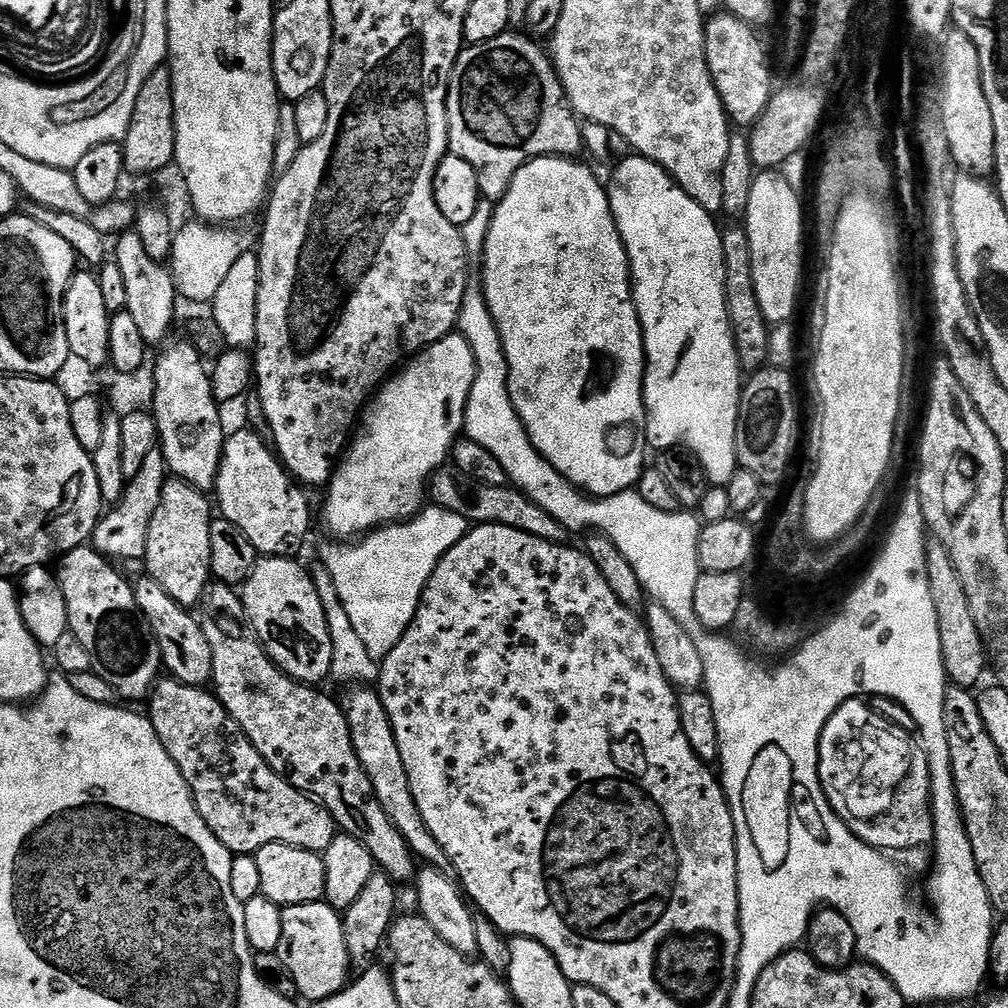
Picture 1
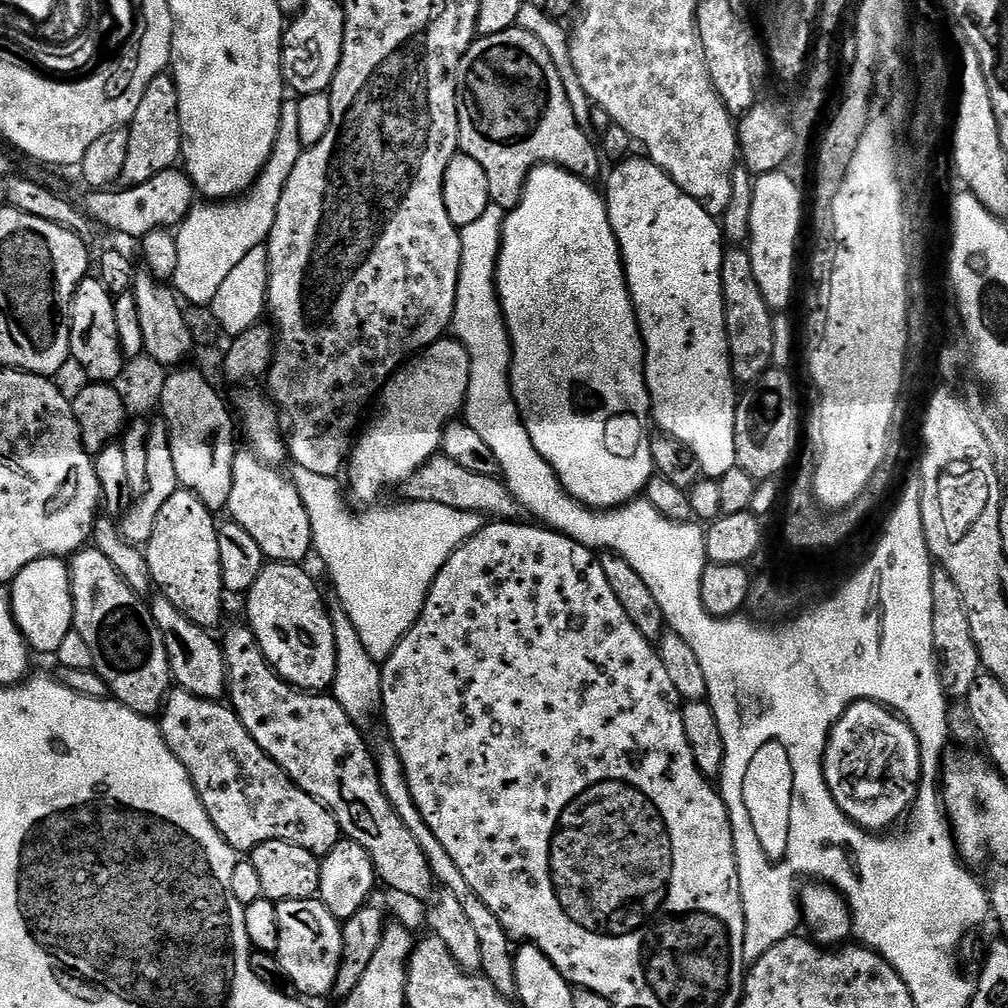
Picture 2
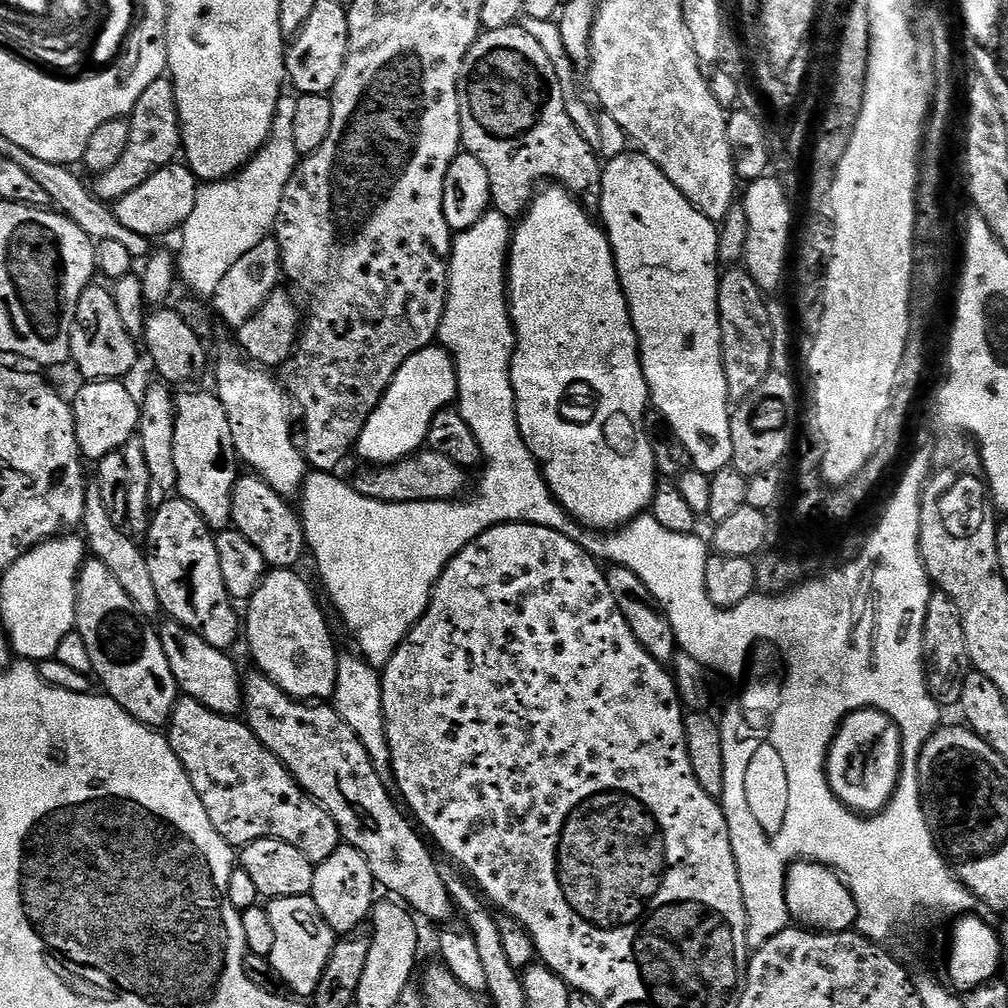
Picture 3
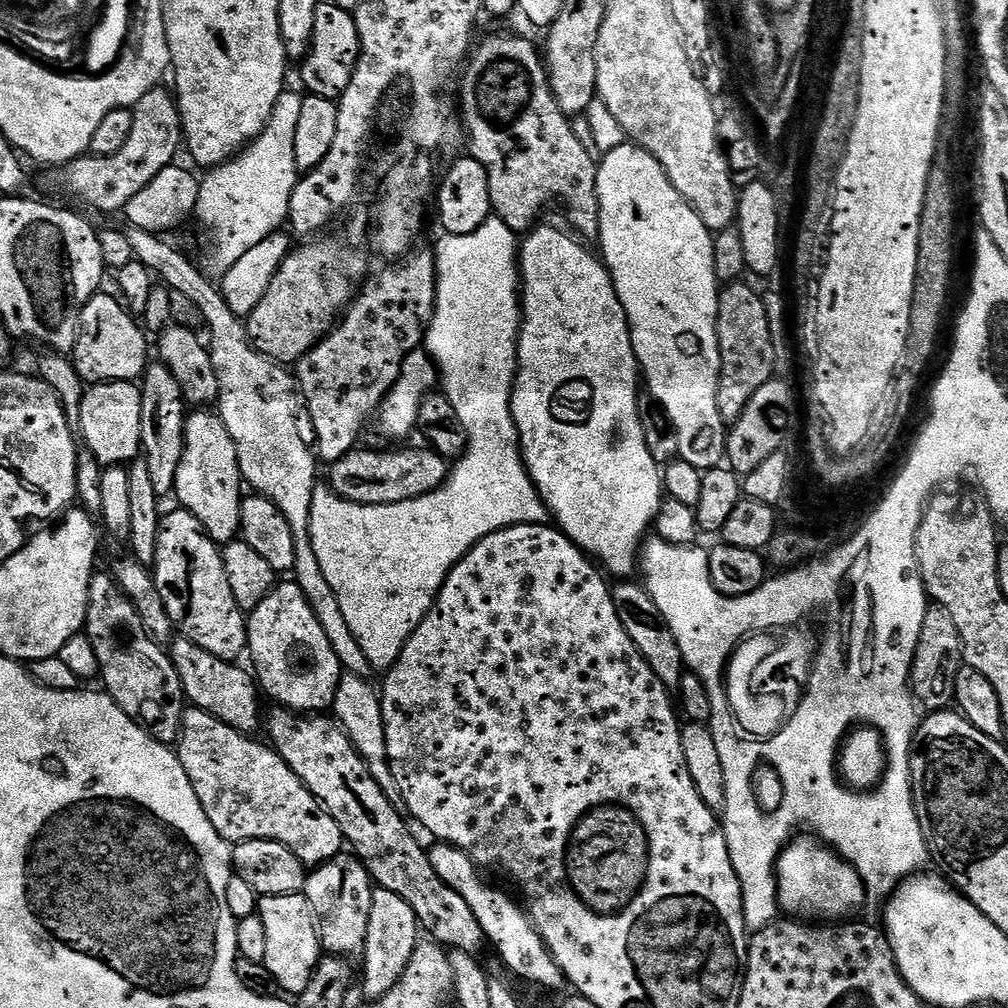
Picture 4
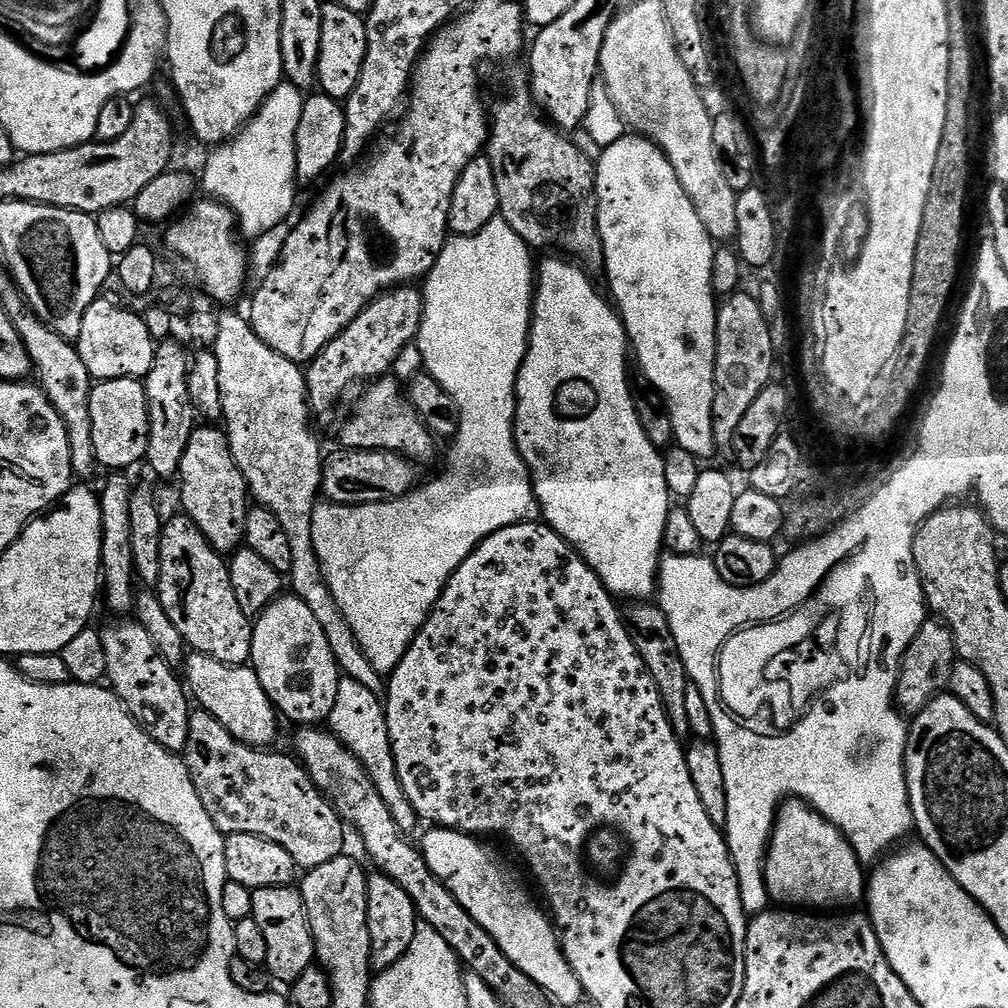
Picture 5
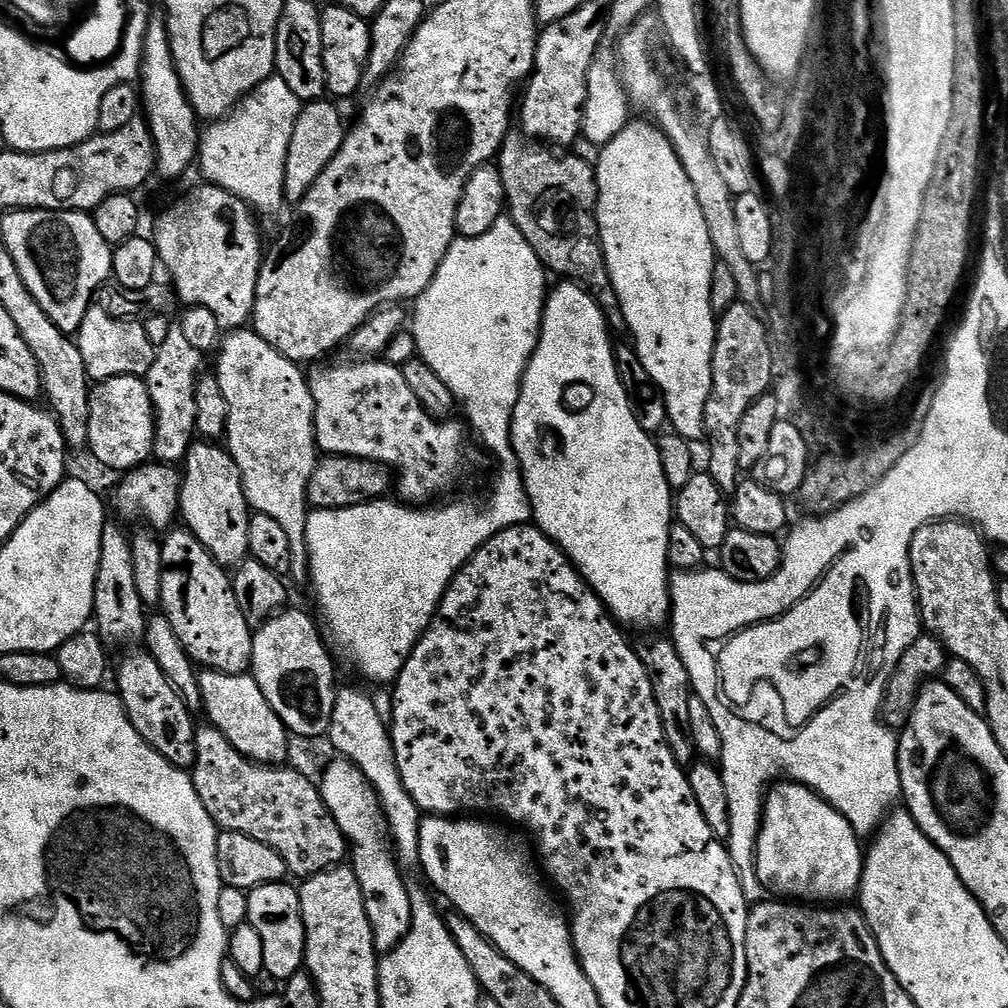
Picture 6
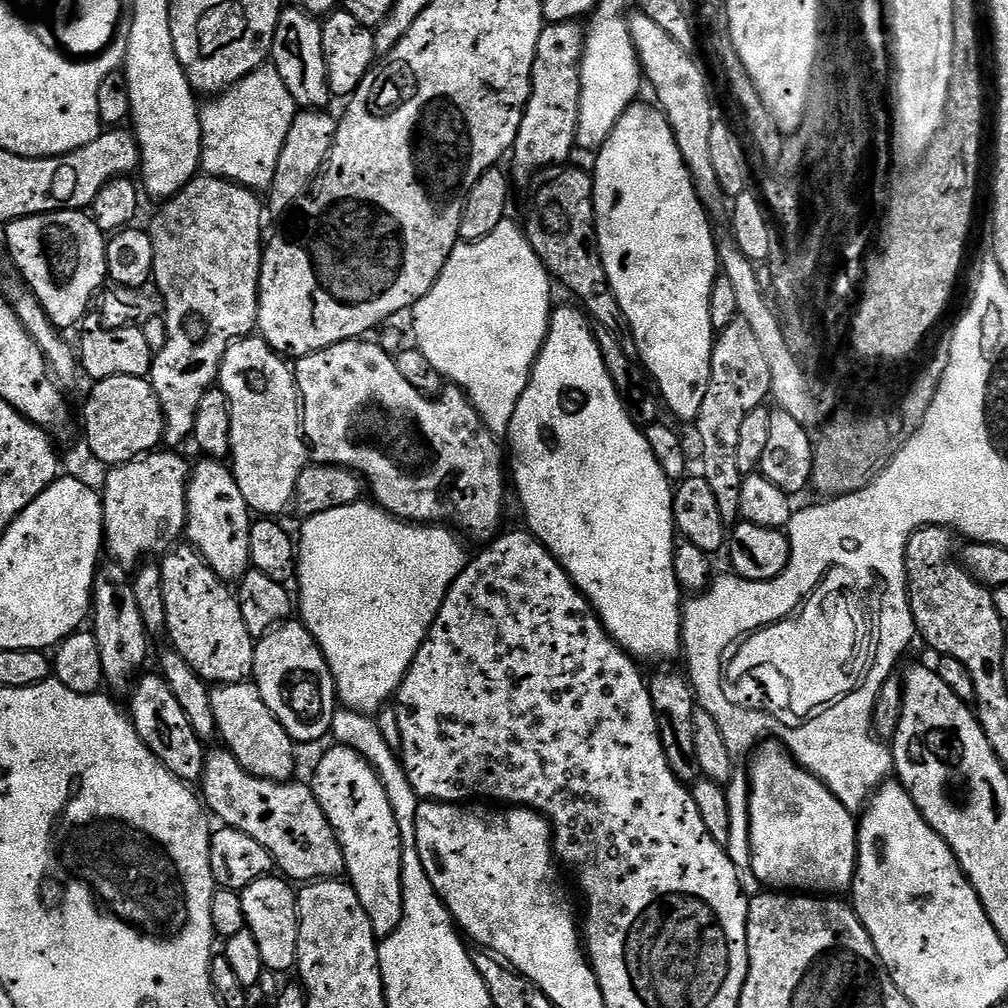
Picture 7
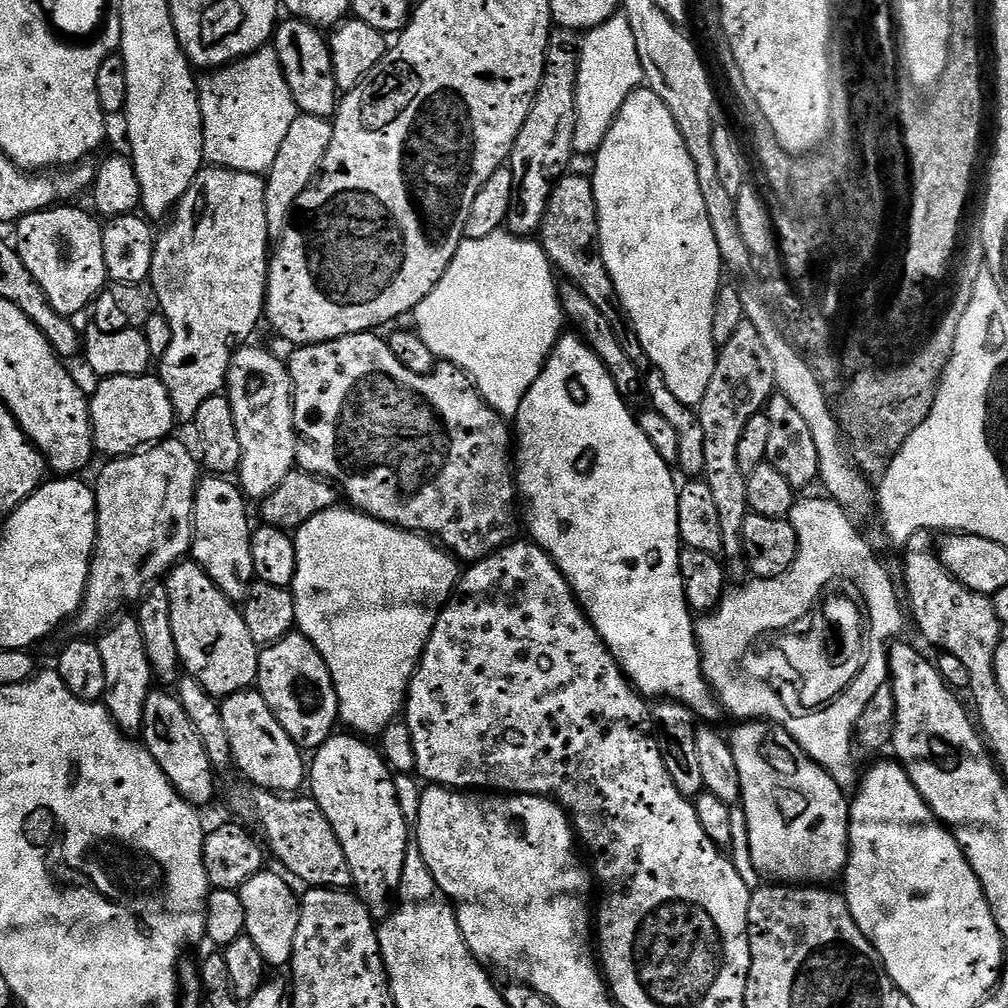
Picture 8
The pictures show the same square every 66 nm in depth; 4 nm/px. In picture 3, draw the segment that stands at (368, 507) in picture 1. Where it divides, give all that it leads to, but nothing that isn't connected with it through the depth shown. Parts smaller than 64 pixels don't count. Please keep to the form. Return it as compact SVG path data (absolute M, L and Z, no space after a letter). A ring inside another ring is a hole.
M442 346L418 350L406 362L402 370L394 374L386 394L370 414L362 434L356 439L355 455L372 466L397 464L407 456L425 447L434 414L449 407L457 399L456 362Z

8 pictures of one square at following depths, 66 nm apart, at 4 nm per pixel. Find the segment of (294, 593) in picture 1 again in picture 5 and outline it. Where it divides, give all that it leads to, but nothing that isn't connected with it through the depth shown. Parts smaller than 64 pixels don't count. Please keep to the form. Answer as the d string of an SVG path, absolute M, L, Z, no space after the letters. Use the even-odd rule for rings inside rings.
M281 594L276 597L261 616L255 617L252 626L252 658L250 667L258 674L262 690L272 699L277 713L284 716L296 726L320 726L327 721L334 710L334 698L338 698L338 686L342 679L340 668L336 665L334 654L330 654L330 642L326 642L326 633L314 613L298 597Z

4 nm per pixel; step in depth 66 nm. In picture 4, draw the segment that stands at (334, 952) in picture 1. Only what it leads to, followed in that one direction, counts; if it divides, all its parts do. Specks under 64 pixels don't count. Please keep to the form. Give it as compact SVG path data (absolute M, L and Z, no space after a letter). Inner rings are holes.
M303 894L298 896L261 896L258 900L258 914L262 918L262 926L266 926L266 958L264 964L270 970L272 977L276 979L281 993L295 998L306 990L306 982L310 982L312 971L320 961L322 949L320 946L320 934L316 930L316 918L312 914L312 907Z

